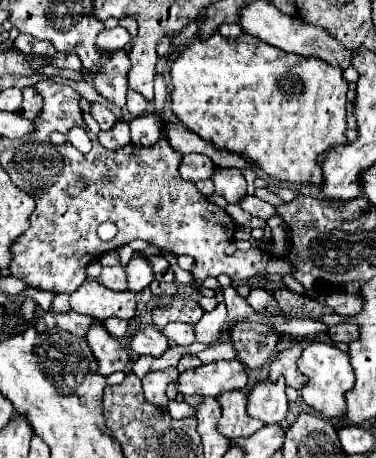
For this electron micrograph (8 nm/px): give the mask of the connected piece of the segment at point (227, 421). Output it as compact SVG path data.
M227 392L225 396L217 396L217 402L221 406L221 418L217 424L217 430L229 438L247 438L263 428L259 420L253 420L247 414L247 394L245 392Z

